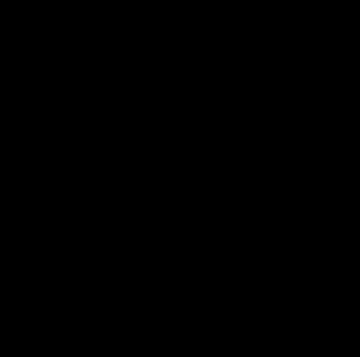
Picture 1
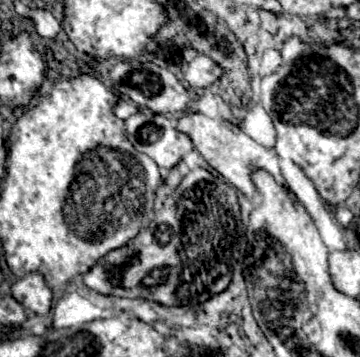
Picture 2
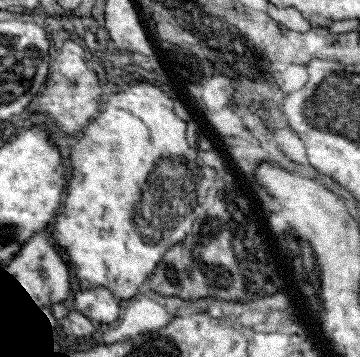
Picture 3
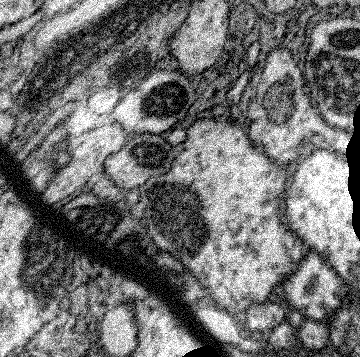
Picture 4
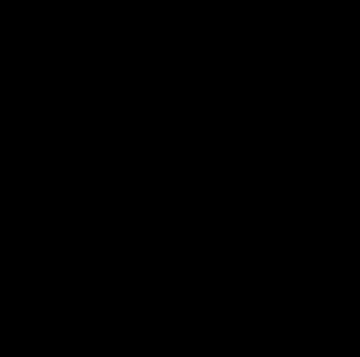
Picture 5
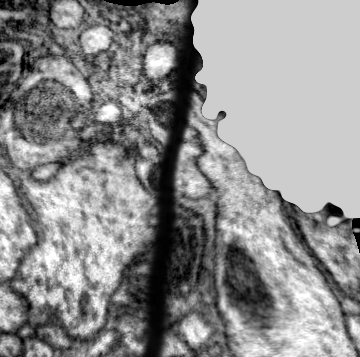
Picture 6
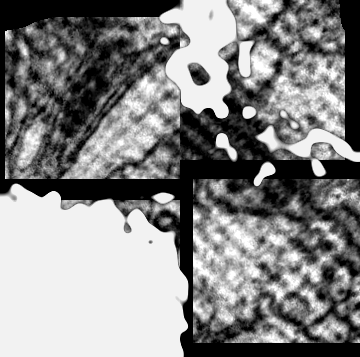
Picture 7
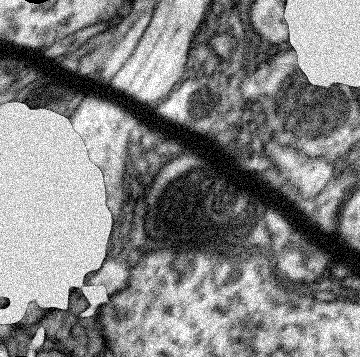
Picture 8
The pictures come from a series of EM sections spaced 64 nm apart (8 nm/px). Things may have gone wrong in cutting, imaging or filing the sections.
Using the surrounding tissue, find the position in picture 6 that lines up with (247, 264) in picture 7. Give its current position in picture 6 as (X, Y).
(78, 241)

